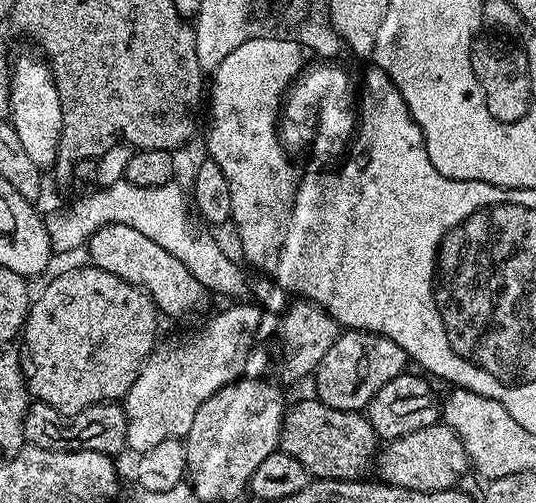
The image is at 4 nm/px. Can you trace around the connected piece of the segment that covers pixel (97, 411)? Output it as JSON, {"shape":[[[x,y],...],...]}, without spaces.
{"shape":[[[40,402],[30,403],[25,421],[23,434],[26,445],[43,450],[63,450],[78,452],[81,448],[102,452],[105,456],[116,457],[117,452],[125,452],[127,445],[127,424],[125,409],[120,403],[106,402],[96,404],[87,410],[79,410],[79,414],[59,414],[51,406]]]}

